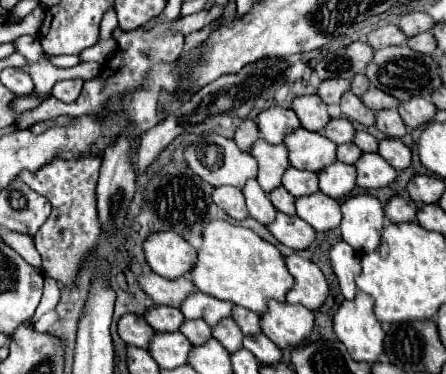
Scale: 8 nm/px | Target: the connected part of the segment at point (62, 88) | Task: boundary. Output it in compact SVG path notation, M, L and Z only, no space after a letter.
M68 79L68 81L58 81L52 89L52 95L64 103L72 103L78 99L82 91L82 79Z

